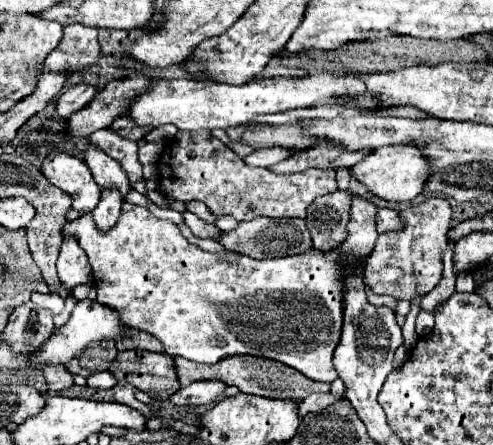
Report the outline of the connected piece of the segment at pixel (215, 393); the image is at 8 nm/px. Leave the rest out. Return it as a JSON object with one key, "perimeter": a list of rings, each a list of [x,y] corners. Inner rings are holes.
{"perimeter":[[[201,380],[181,388],[169,400],[177,406],[201,406],[201,404],[217,402],[217,398],[223,392],[225,392],[225,384],[221,384],[219,380],[205,380],[205,382]]]}

